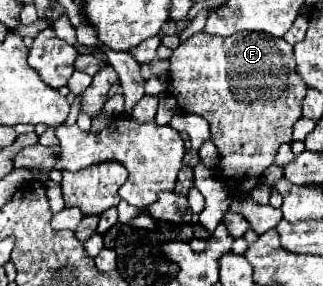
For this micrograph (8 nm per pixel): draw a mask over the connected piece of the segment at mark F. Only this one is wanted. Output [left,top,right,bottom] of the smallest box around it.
[169,33,307,197]

